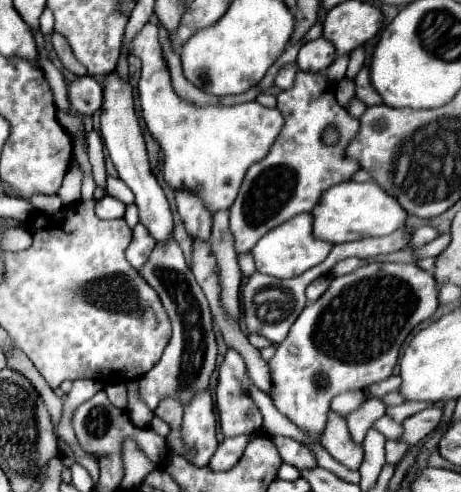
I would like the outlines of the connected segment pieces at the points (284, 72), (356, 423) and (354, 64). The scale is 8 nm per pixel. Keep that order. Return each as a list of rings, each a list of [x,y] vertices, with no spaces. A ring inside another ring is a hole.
[[[285,65],[285,67],[277,73],[277,77],[275,77],[275,85],[277,85],[279,89],[289,89],[289,87],[293,87],[293,83],[295,83],[295,75],[297,75],[297,65]]]
[[[369,397],[365,399],[365,403],[361,407],[357,407],[355,411],[351,411],[345,419],[347,419],[347,427],[351,431],[351,437],[353,441],[361,443],[367,429],[385,415],[385,403],[381,399],[375,399],[375,397]]]
[[[361,47],[361,49],[357,49],[357,51],[351,53],[351,59],[349,59],[349,67],[347,67],[345,77],[353,81],[355,75],[357,75],[357,71],[363,67],[363,61],[365,61],[365,51],[363,51],[363,47]]]

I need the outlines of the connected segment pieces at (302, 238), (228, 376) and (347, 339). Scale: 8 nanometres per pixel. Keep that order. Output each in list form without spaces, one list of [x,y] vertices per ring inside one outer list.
[[[301,213],[293,217],[291,221],[285,221],[285,225],[279,225],[277,229],[261,237],[261,241],[253,247],[253,257],[255,257],[255,267],[259,273],[289,279],[289,277],[297,277],[303,271],[319,265],[329,255],[331,249],[333,249],[333,243],[321,241],[313,235],[311,213]]]
[[[227,347],[225,359],[219,367],[219,383],[217,383],[217,391],[215,391],[223,437],[237,437],[237,435],[253,433],[263,423],[263,417],[261,417],[259,409],[253,405],[253,401],[247,395],[247,387],[249,387],[249,377],[245,373],[245,361],[233,347]]]
[[[369,263],[369,265],[363,265],[347,275],[341,275],[341,277],[333,277],[331,279],[331,285],[329,289],[315,301],[315,303],[309,303],[301,315],[297,317],[297,321],[293,323],[287,339],[277,347],[277,353],[275,357],[269,361],[269,367],[271,367],[271,377],[273,377],[273,393],[271,393],[271,399],[275,403],[275,407],[287,417],[291,419],[301,431],[309,433],[313,439],[321,437],[327,423],[327,413],[329,413],[329,403],[331,399],[337,395],[337,393],[343,393],[343,391],[349,391],[349,389],[365,389],[367,385],[371,383],[377,383],[377,381],[383,381],[387,379],[391,373],[393,373],[393,367],[397,363],[397,355],[399,355],[399,349],[401,349],[401,343],[405,341],[405,337],[419,325],[423,323],[425,319],[429,319],[437,309],[437,285],[435,285],[435,279],[431,273],[419,269],[417,265],[413,263]]]

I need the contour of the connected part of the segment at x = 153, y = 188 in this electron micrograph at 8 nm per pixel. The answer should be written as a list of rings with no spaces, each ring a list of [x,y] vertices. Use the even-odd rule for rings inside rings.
[[[109,73],[105,77],[105,89],[103,89],[103,113],[101,113],[101,137],[109,151],[109,157],[113,159],[117,173],[121,181],[133,191],[135,203],[139,207],[139,221],[149,229],[149,233],[155,237],[157,243],[163,243],[171,237],[173,231],[173,217],[169,211],[169,203],[165,199],[165,193],[157,179],[151,175],[151,167],[147,161],[145,141],[141,135],[141,127],[133,109],[133,95],[129,81],[121,81],[117,73]]]

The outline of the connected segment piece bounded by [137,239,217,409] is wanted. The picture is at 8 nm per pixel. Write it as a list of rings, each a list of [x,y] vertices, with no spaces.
[[[175,239],[165,241],[163,245],[155,245],[145,265],[139,269],[141,277],[159,293],[159,299],[163,301],[163,307],[169,313],[173,335],[171,341],[157,363],[145,377],[141,377],[139,393],[143,401],[149,405],[149,409],[155,409],[161,399],[175,397],[183,405],[187,405],[197,393],[205,391],[211,381],[211,373],[215,369],[217,359],[217,343],[213,335],[213,323],[211,323],[211,311],[209,303],[197,285],[191,269],[187,267],[181,247]]]

